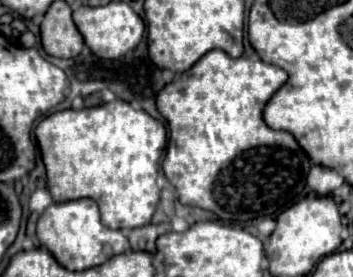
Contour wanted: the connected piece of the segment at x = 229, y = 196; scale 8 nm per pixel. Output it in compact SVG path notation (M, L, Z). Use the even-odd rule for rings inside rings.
M212 50L204 54L188 72L182 72L174 82L160 90L156 106L168 120L170 144L174 146L174 150L166 152L162 170L168 182L176 188L182 204L210 210L224 224L244 226L254 216L264 216L264 198L266 216L272 218L300 200L298 196L306 188L306 176L310 170L308 156L290 132L276 132L268 128L262 118L264 106L286 80L288 74L282 68L264 64L255 51L249 55L244 51L241 57L234 60L224 50Z

